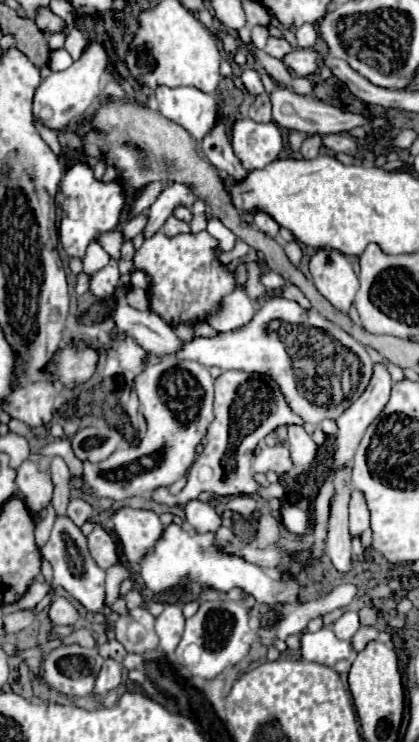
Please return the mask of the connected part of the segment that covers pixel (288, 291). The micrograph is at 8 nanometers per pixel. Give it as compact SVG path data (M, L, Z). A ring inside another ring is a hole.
M290 284L290 286L286 286L286 288L282 290L282 294L280 294L280 296L282 296L282 298L296 300L296 302L298 302L302 308L310 308L310 302L308 302L308 298L306 298L306 296L304 296L304 294L302 294L302 292L296 288L296 286L292 286L292 284Z

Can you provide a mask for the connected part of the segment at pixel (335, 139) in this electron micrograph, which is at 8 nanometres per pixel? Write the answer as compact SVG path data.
M328 134L322 138L322 146L326 146L328 150L332 152L346 152L346 154L352 154L356 156L358 154L358 148L356 148L356 142L350 134Z

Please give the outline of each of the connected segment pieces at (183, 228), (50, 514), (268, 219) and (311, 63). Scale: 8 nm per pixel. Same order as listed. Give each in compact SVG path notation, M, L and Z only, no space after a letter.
M170 216L168 222L162 226L162 232L164 232L166 236L176 236L176 234L180 234L180 232L190 232L190 226L188 226L184 220L180 220L180 218L176 218L176 216Z
M50 504L46 509L46 516L36 522L35 540L40 548L46 544L48 538L50 537L50 532L52 530L52 526L54 525L55 517L56 514L54 508L52 504Z
M254 210L254 212L252 212L252 218L254 218L254 224L256 224L262 232L266 232L266 234L272 236L272 238L278 236L280 226L278 226L278 222L276 222L272 216L268 216L268 214L260 212L260 210Z
M296 48L284 56L284 64L298 76L308 76L314 74L318 68L318 52L312 48Z

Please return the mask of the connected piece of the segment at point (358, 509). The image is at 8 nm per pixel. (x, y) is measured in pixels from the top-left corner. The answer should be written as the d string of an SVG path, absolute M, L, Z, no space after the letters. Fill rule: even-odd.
M352 492L350 498L350 534L360 536L370 526L370 514L364 502L364 496L360 492Z

